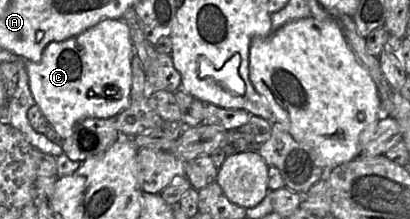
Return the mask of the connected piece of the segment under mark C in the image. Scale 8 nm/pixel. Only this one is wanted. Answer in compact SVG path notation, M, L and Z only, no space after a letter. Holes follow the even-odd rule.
M104 19L73 38L49 43L39 62L25 62L35 104L63 140L71 136L79 120L116 117L128 108L132 57L133 44L128 25L123 20ZM108 88L117 88L120 94L109 94Z

